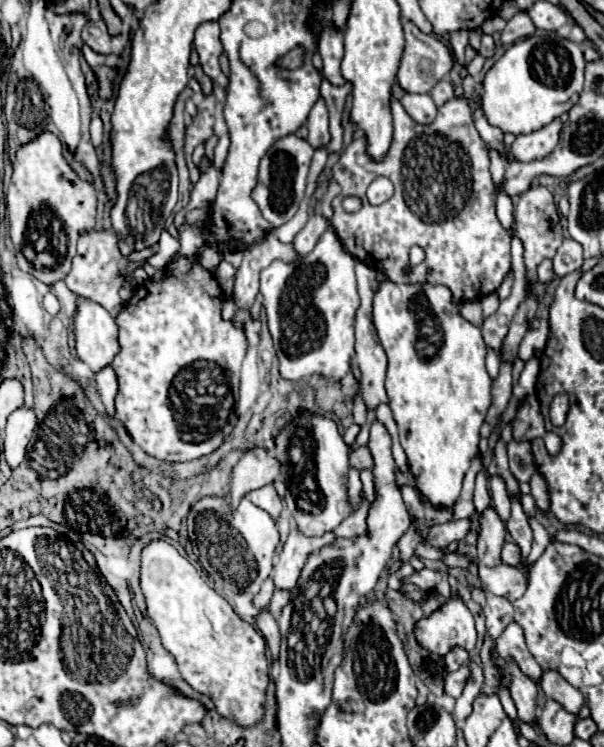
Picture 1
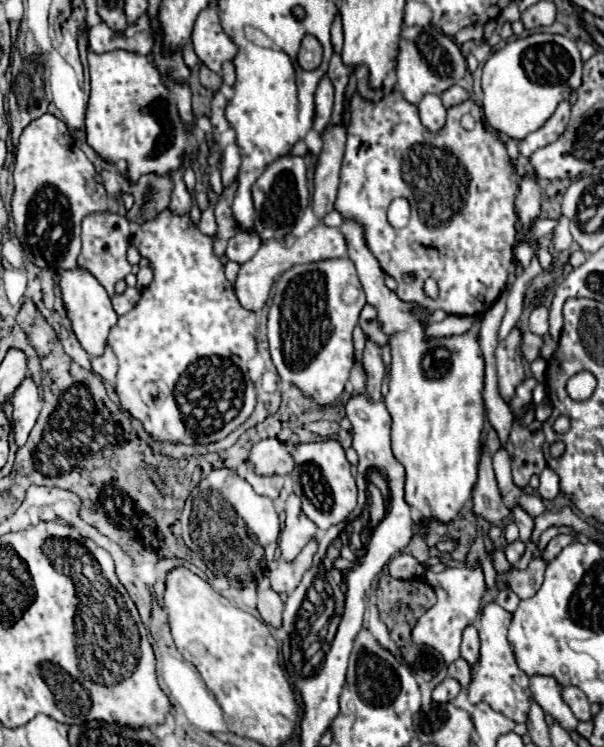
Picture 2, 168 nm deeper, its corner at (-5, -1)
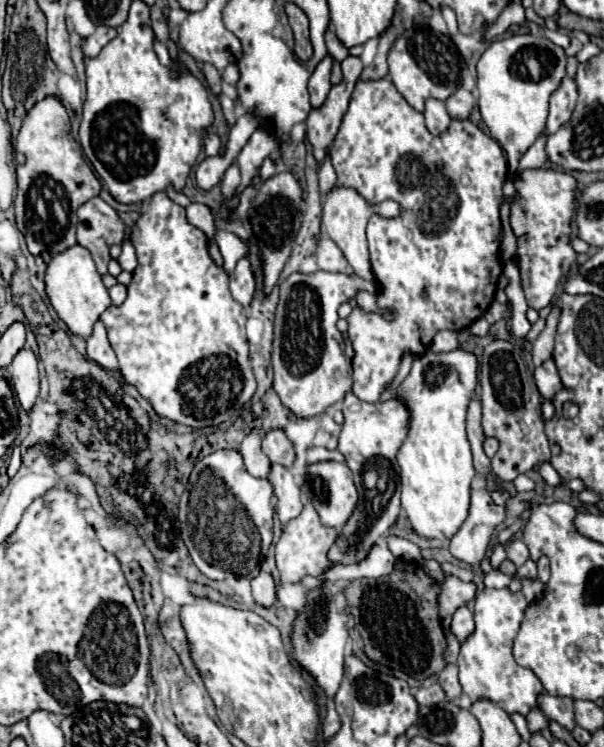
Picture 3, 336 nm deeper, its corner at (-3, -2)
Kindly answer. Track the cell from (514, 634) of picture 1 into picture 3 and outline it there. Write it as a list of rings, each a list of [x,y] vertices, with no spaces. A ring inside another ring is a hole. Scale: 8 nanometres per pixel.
[[[541,693],[541,697],[537,697],[537,707],[549,721],[557,721],[567,731],[573,731],[573,701],[569,697],[553,697],[549,693]]]

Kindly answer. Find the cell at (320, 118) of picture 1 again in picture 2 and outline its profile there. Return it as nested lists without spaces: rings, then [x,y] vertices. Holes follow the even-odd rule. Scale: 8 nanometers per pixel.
[[[325,74],[319,80],[319,86],[317,86],[317,92],[315,92],[315,122],[313,122],[313,128],[317,132],[323,132],[323,128],[331,120],[331,110],[333,110],[333,84],[331,84],[329,76]]]

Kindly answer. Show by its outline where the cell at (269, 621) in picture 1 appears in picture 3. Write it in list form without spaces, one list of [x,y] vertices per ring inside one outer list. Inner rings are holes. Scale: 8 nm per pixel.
[[[261,571],[251,581],[251,587],[253,587],[253,597],[255,597],[257,605],[271,607],[275,603],[275,581],[273,581],[273,577],[269,573]]]

